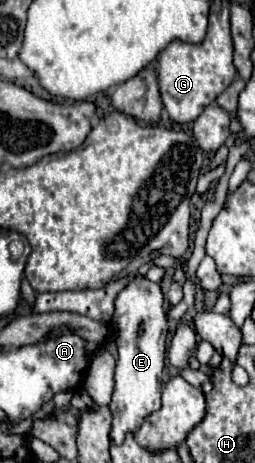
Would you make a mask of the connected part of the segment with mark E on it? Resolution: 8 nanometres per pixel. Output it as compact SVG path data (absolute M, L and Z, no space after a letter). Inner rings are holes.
M134 278L116 298L116 312L112 316L112 326L118 332L118 362L116 362L116 388L112 394L112 442L124 442L126 432L140 428L140 420L160 408L162 390L162 368L164 368L164 340L168 334L164 296L156 282L146 278Z

